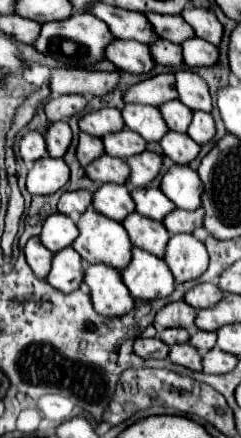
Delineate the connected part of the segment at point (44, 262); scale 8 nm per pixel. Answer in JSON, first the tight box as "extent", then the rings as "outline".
{"extent":[25,238,53,278],"outline":[[[31,238],[29,242],[27,242],[27,246],[25,246],[25,256],[27,256],[27,262],[29,262],[29,266],[31,266],[31,270],[33,270],[33,274],[37,276],[37,278],[47,278],[47,274],[49,274],[49,270],[51,270],[51,260],[53,260],[53,254],[41,244],[41,240],[39,238]]]}

